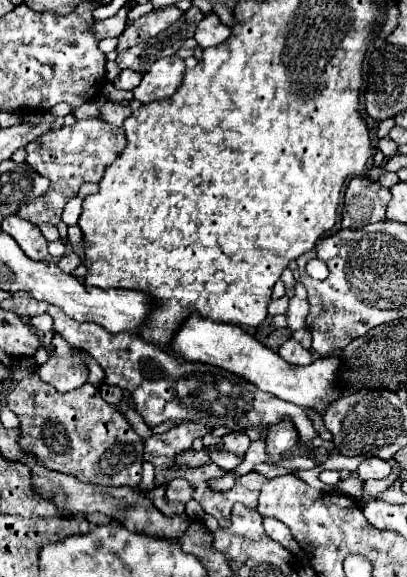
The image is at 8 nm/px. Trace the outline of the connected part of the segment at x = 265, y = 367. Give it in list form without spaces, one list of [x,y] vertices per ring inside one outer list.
[[[190,314],[176,330],[168,348],[180,354],[186,362],[204,362],[212,366],[220,366],[232,374],[238,374],[252,382],[258,390],[268,392],[280,400],[292,402],[302,408],[314,408],[318,412],[326,410],[326,406],[338,400],[340,390],[336,388],[336,372],[340,360],[336,356],[318,358],[308,366],[292,366],[284,362],[274,350],[260,344],[256,338],[246,334],[242,328],[234,324],[222,324],[214,320],[206,320],[200,314]]]

